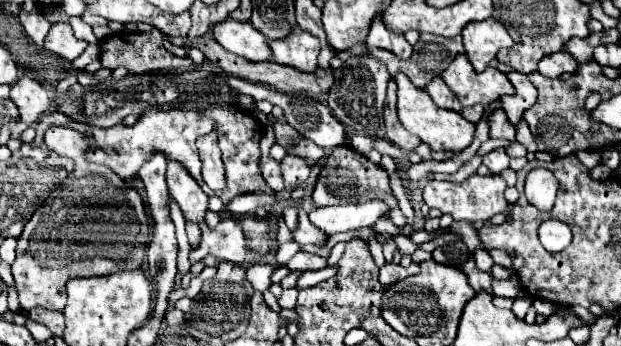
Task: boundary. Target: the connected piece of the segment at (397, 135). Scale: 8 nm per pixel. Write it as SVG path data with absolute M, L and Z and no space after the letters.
M388 82L388 96L386 96L386 108L384 108L384 122L386 122L386 130L388 130L388 140L398 146L398 148L404 148L404 150L414 150L420 140L410 134L398 120L398 114L396 114L396 82Z

